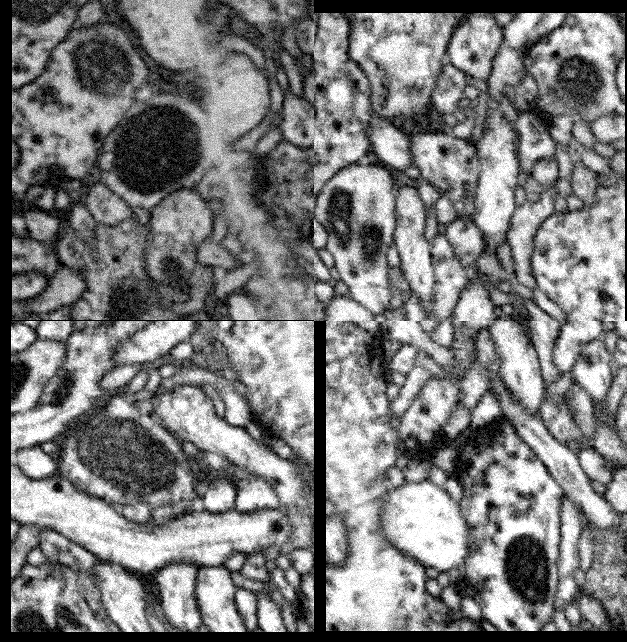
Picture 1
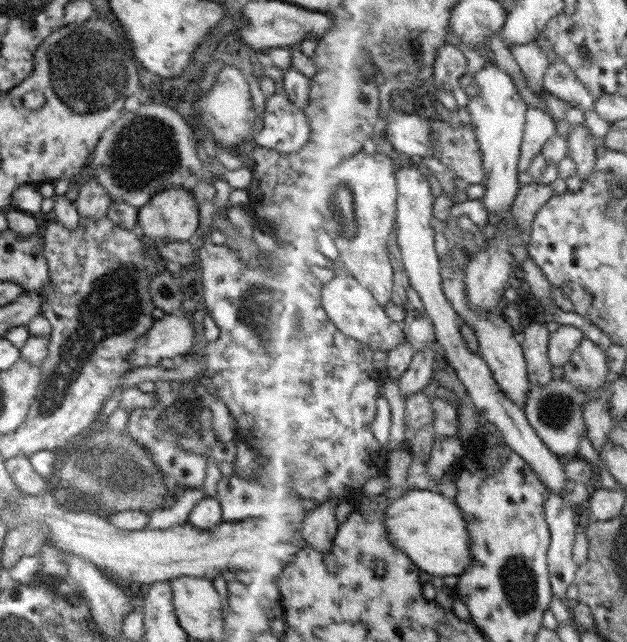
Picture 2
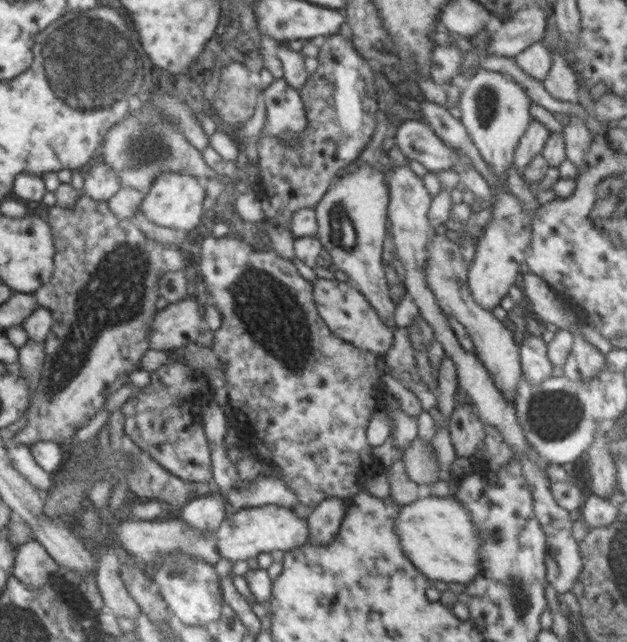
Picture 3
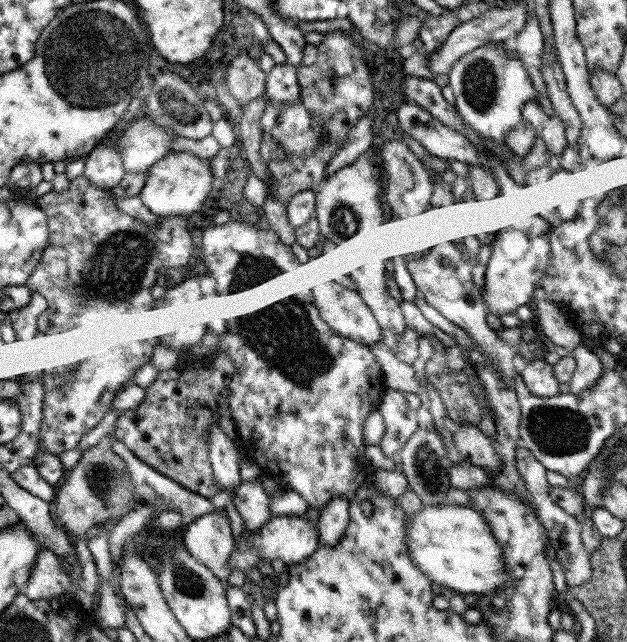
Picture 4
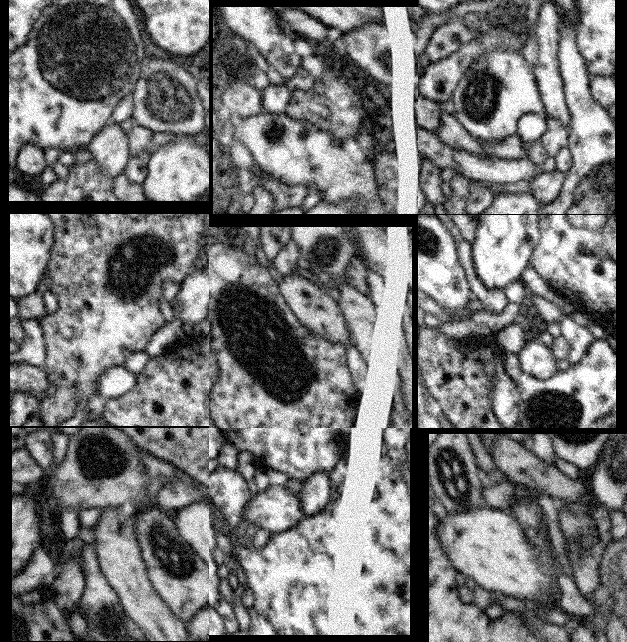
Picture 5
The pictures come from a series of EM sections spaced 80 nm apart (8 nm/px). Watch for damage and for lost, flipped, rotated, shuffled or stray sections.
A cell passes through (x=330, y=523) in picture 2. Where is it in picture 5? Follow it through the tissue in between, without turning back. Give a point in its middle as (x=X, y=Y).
(x=315, y=493)

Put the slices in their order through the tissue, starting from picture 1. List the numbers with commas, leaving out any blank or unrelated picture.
1, 2, 3, 4, 5

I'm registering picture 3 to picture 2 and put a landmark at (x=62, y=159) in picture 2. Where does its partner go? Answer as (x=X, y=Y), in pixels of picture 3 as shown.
(x=64, y=152)

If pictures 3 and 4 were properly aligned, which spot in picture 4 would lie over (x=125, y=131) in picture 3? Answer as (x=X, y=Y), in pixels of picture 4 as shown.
(x=126, y=124)

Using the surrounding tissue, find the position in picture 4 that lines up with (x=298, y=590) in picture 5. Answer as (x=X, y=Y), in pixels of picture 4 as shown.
(x=322, y=616)

